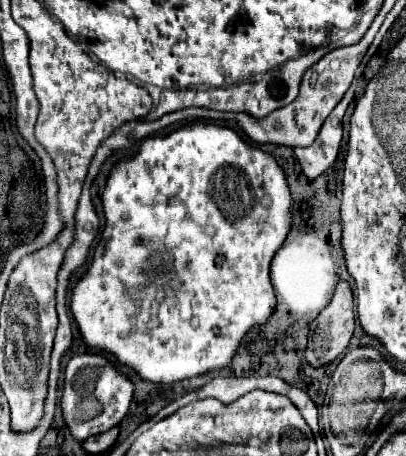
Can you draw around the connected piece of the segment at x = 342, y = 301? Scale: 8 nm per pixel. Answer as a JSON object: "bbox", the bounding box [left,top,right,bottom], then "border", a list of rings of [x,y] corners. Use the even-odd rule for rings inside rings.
{"bbox":[305,282,355,368],"border":[[[339,282],[337,292],[333,294],[333,300],[329,304],[329,308],[325,308],[315,320],[313,320],[313,332],[309,332],[309,344],[305,348],[305,358],[313,368],[321,368],[327,366],[329,362],[333,362],[335,358],[339,358],[345,348],[349,346],[349,340],[353,336],[353,328],[355,328],[355,304],[353,304],[353,294],[347,282]]]}

